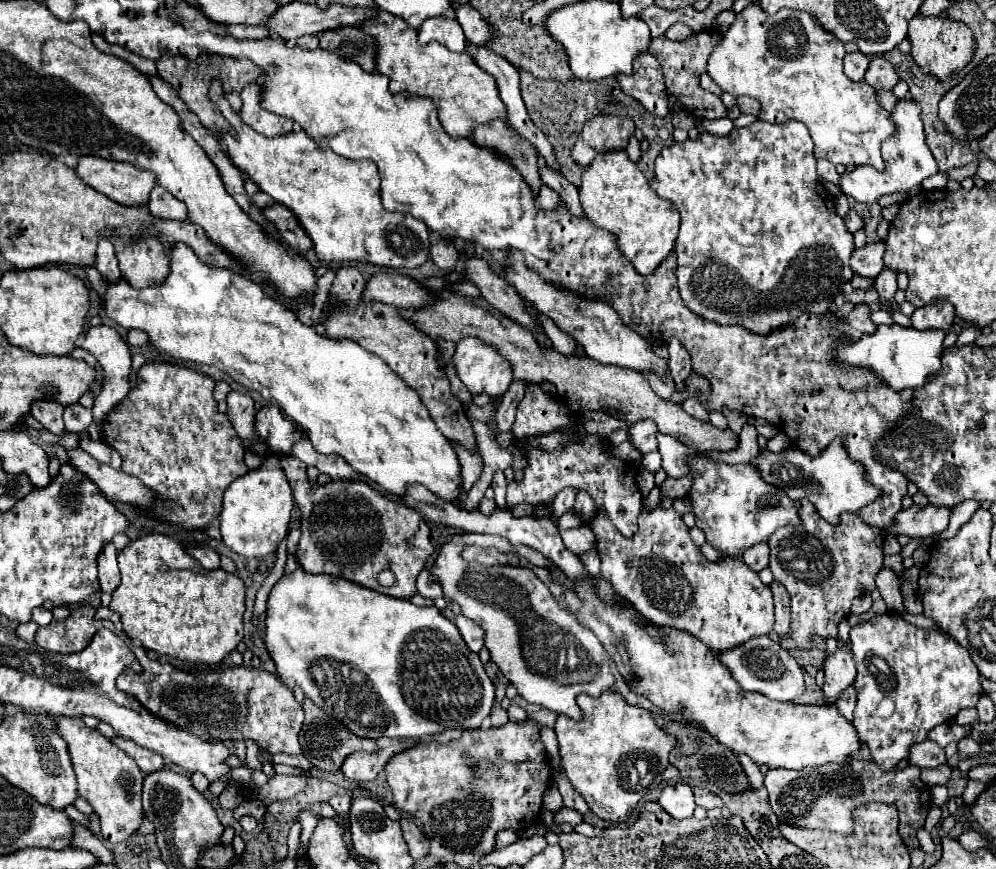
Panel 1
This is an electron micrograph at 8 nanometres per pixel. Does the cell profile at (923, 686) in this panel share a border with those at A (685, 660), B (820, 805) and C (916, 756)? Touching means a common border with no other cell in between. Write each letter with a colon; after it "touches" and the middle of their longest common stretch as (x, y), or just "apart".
A: touches (857, 731)
B: touches (881, 768)
C: touches (915, 744)

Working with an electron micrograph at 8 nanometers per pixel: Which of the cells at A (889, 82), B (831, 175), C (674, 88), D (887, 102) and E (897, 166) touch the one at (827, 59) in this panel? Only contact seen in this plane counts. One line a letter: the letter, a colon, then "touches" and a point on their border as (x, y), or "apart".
A: touches (869, 84)
B: touches (828, 160)
C: touches (712, 51)
D: touches (879, 103)
E: touches (880, 149)

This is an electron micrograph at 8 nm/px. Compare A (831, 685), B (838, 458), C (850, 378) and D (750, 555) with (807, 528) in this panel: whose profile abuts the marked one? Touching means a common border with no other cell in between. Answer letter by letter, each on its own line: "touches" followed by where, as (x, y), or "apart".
A: touches (838, 623)
B: touches (823, 517)
C: touches (870, 524)
D: touches (768, 553)

